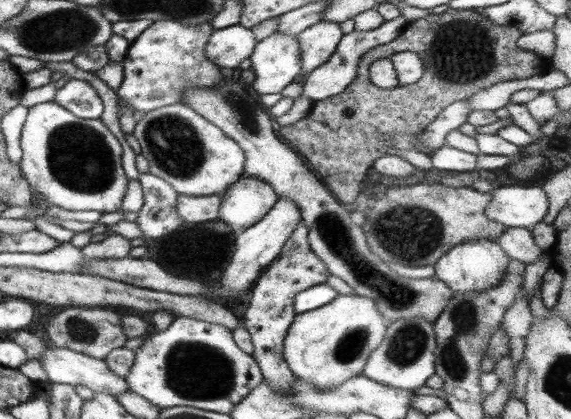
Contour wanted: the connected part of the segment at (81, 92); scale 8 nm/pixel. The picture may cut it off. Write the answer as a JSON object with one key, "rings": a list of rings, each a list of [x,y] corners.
{"rings":[[[69,79],[53,101],[84,119],[99,119],[105,107],[96,88],[87,80]]]}

